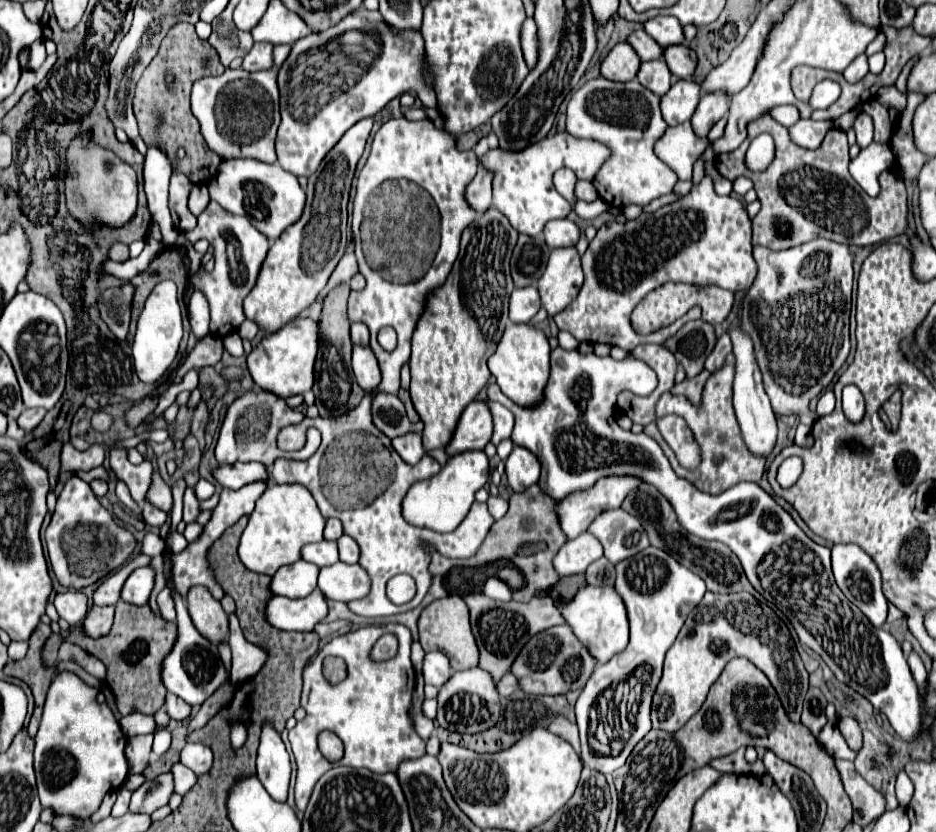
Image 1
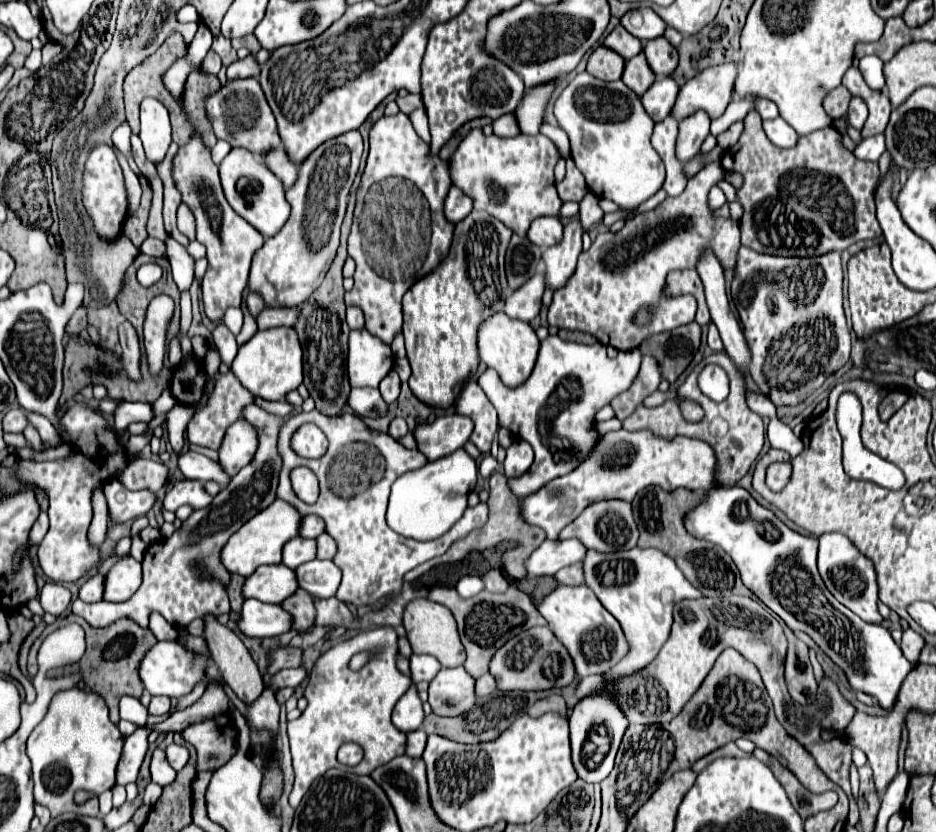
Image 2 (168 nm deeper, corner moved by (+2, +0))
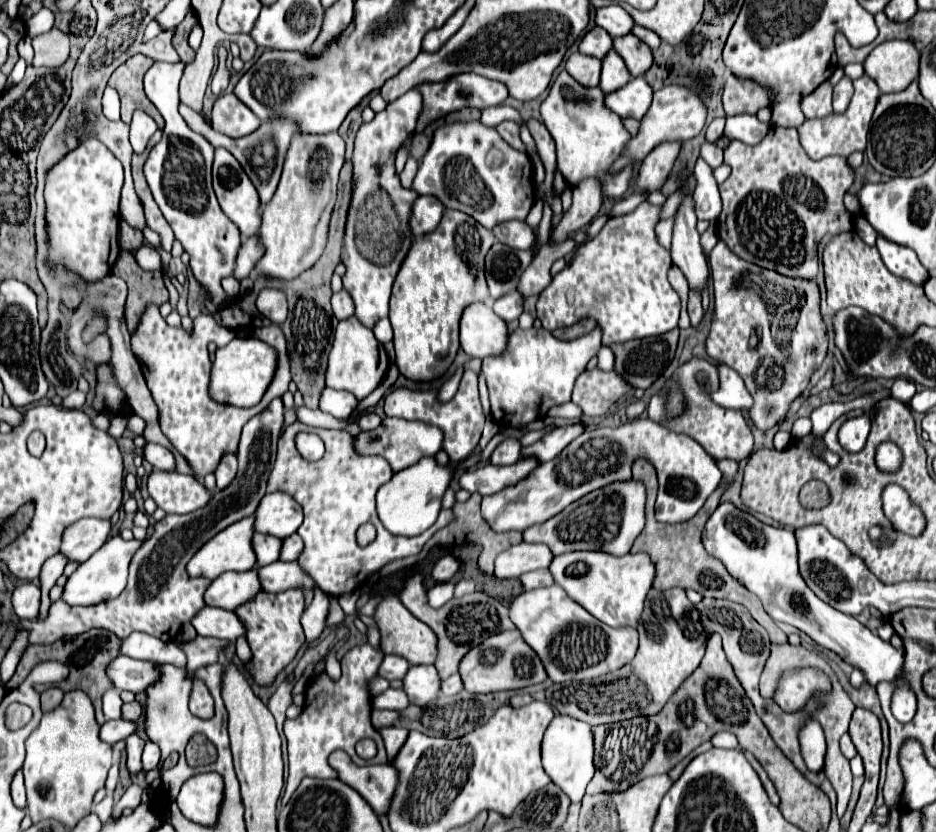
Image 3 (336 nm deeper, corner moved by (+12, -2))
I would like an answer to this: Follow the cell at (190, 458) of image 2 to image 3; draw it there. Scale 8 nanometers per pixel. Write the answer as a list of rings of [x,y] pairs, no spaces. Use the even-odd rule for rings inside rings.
[[[146,443],[142,447],[142,457],[148,461],[154,469],[164,469],[164,471],[174,471],[174,457],[172,453],[156,443]]]

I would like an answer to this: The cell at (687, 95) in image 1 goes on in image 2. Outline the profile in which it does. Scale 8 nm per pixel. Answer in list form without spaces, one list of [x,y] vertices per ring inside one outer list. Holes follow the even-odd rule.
[[[660,77],[642,95],[642,105],[654,121],[660,121],[672,115],[672,107],[676,103],[678,93],[680,93],[680,85],[672,77]]]

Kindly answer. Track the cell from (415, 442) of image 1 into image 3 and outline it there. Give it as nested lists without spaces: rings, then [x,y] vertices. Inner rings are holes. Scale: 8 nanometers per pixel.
[[[364,413],[358,417],[358,427],[362,427],[364,431],[376,429],[380,425],[380,417],[376,413]]]

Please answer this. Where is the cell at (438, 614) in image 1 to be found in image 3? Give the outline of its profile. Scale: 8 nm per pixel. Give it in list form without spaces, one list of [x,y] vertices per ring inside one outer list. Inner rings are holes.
[[[386,595],[376,611],[374,611],[374,621],[380,631],[380,651],[382,653],[394,653],[410,661],[410,665],[432,665],[436,659],[436,635],[434,631],[418,621],[416,617],[410,617],[406,607],[400,603],[396,595]]]

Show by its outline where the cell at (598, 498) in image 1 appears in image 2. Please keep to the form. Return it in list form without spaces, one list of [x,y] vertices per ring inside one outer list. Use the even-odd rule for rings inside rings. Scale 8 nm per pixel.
[[[610,431],[588,455],[588,459],[580,463],[572,473],[550,481],[538,493],[526,497],[522,515],[530,525],[542,527],[548,533],[548,539],[558,539],[560,531],[594,501],[632,501],[634,495],[648,485],[660,485],[666,491],[672,491],[676,487],[710,489],[714,487],[714,467],[714,451],[700,439],[676,437],[674,441],[666,441],[654,437],[650,431]]]

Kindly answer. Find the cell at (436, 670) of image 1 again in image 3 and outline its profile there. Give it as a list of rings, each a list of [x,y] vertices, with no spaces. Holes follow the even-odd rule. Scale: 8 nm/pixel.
[[[384,655],[382,659],[382,665],[378,667],[378,675],[388,679],[388,681],[394,681],[394,679],[402,679],[408,671],[410,663],[402,657],[394,657],[394,655]]]

